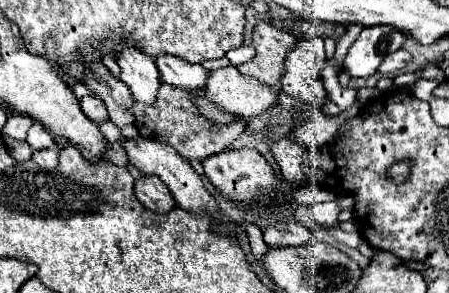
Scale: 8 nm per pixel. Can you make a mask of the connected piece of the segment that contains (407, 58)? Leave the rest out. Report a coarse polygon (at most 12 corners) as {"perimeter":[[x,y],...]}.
{"perimeter":[[397,50],[381,62],[379,72],[389,74],[411,64],[411,54]]}

